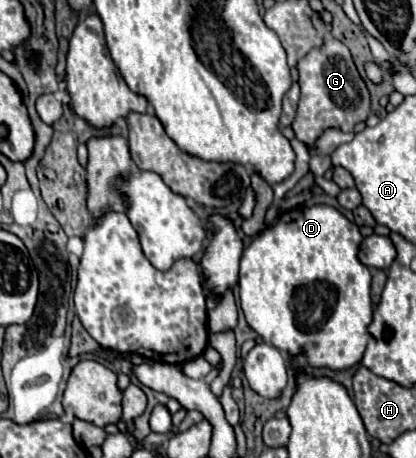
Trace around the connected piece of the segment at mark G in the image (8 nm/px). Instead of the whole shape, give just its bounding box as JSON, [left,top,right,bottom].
[292,36,372,146]

